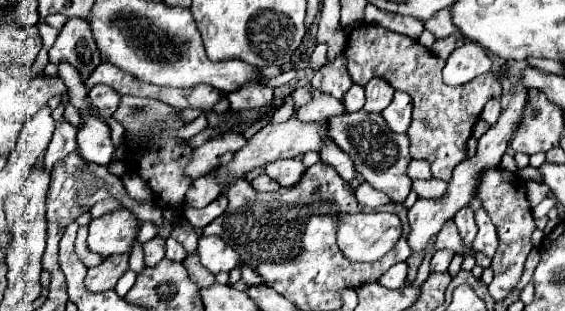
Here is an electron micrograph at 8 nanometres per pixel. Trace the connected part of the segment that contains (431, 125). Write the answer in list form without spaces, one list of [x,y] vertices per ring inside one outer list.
[[[361,24],[351,30],[345,44],[345,58],[349,76],[355,84],[365,86],[373,76],[379,76],[395,90],[407,92],[413,98],[413,120],[407,130],[411,156],[427,160],[431,164],[433,178],[449,182],[455,166],[467,160],[467,140],[471,138],[483,106],[491,98],[501,98],[501,84],[493,72],[481,74],[481,78],[467,82],[465,86],[447,86],[441,80],[445,60],[437,58],[417,40],[375,24]]]

